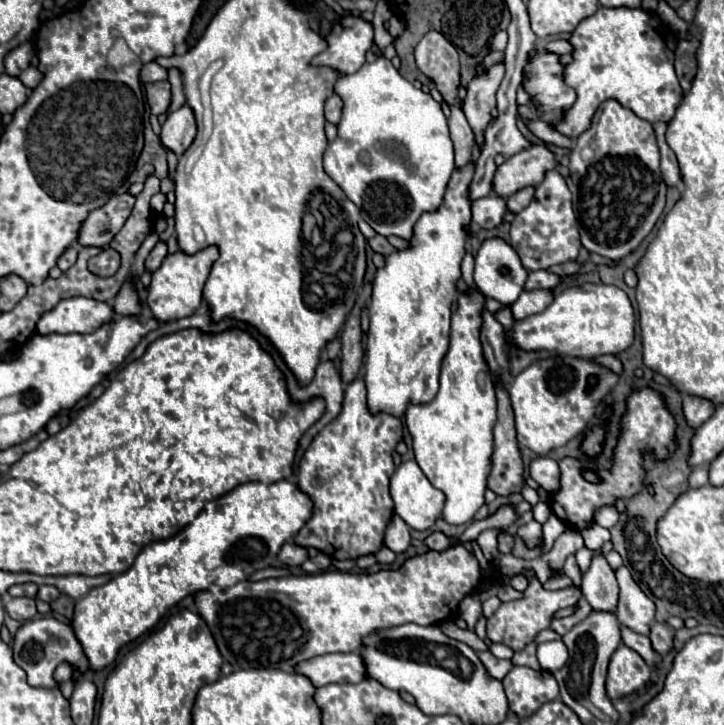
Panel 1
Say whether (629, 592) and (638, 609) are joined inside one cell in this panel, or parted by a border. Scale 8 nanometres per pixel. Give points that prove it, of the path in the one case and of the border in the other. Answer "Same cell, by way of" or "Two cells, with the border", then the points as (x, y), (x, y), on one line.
Same cell, by way of (633, 601)

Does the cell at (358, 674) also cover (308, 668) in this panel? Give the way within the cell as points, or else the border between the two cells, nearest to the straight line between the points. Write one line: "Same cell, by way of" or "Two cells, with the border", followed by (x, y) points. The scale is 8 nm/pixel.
Same cell, by way of (353, 662), (340, 660)

